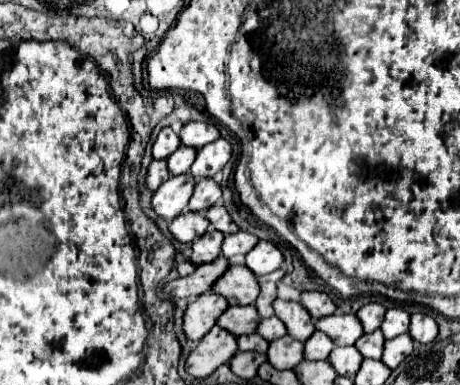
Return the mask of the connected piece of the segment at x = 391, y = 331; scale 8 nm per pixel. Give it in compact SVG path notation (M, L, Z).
M390 308L380 326L384 338L390 340L390 338L396 338L396 336L408 332L408 318L410 318L410 314L406 314L402 308Z

